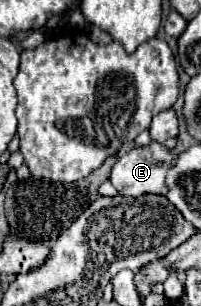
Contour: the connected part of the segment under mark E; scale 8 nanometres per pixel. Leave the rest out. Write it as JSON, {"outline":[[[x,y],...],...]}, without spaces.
{"outline":[[[158,142],[150,146],[132,148],[116,160],[110,182],[122,196],[166,194],[166,172],[174,162],[174,152]]]}

